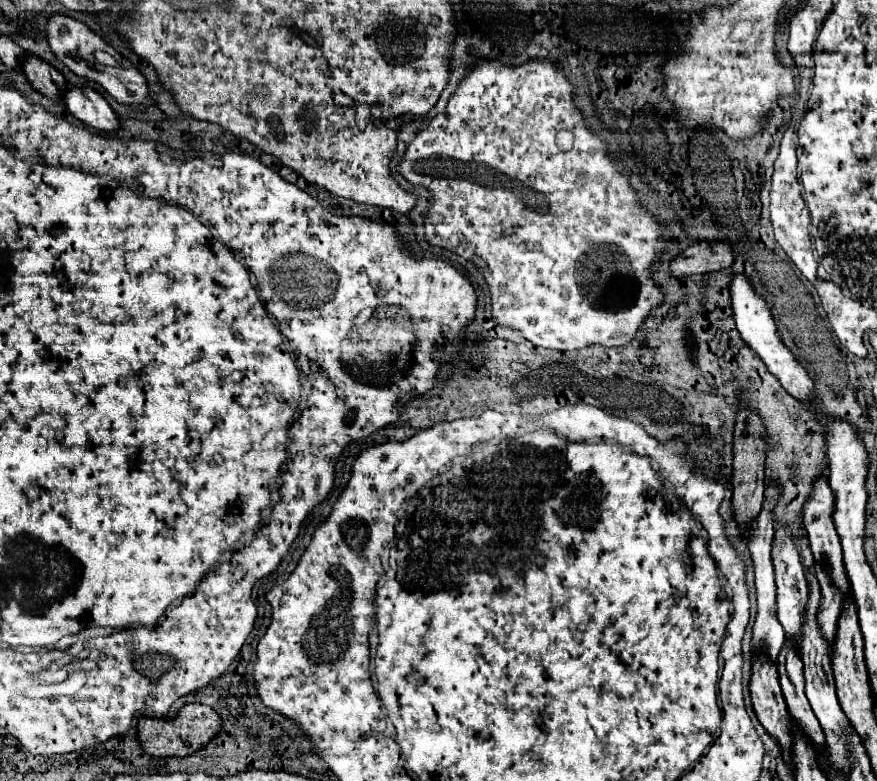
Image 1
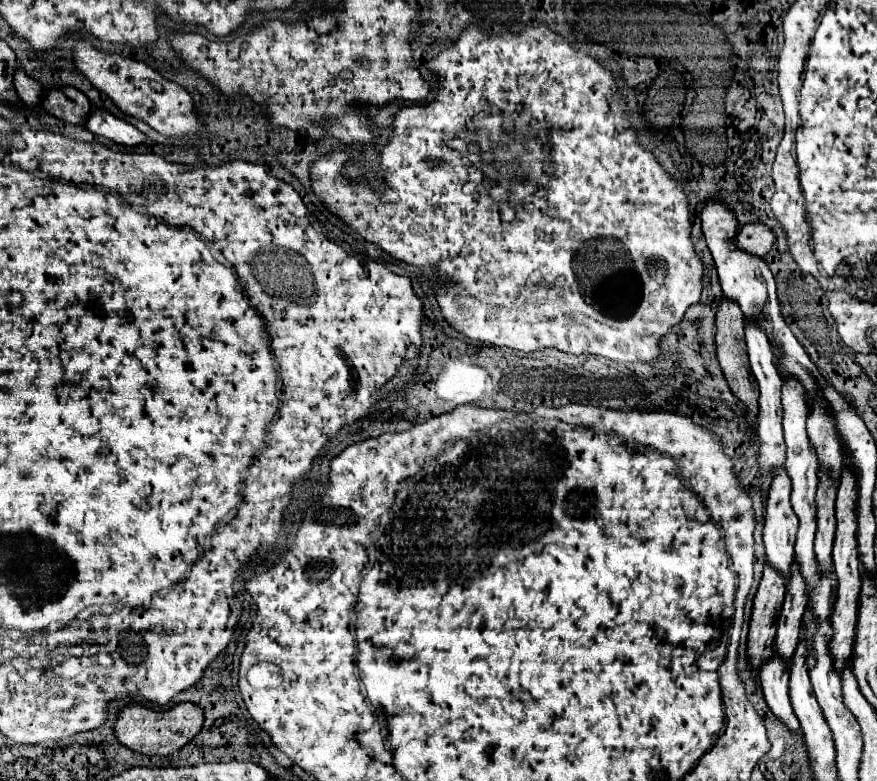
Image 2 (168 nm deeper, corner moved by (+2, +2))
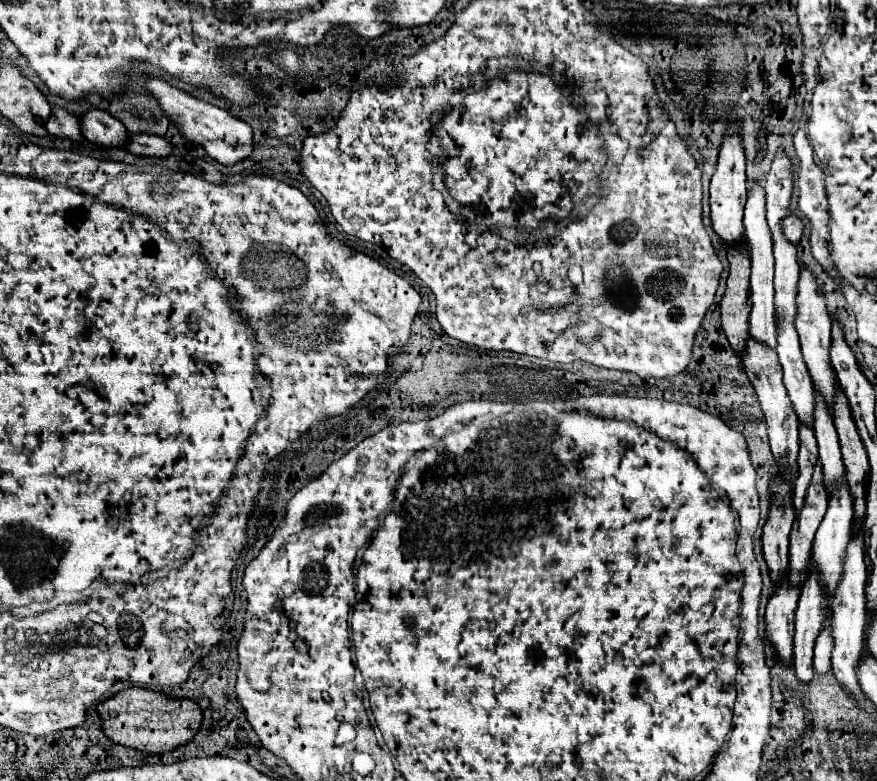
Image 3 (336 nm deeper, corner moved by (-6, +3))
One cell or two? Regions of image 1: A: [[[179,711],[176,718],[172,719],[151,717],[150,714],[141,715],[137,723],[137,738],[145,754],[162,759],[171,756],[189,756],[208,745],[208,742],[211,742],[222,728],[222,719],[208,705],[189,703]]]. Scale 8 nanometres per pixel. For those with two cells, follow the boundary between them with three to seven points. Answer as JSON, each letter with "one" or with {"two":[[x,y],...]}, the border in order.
{"A":"one"}

